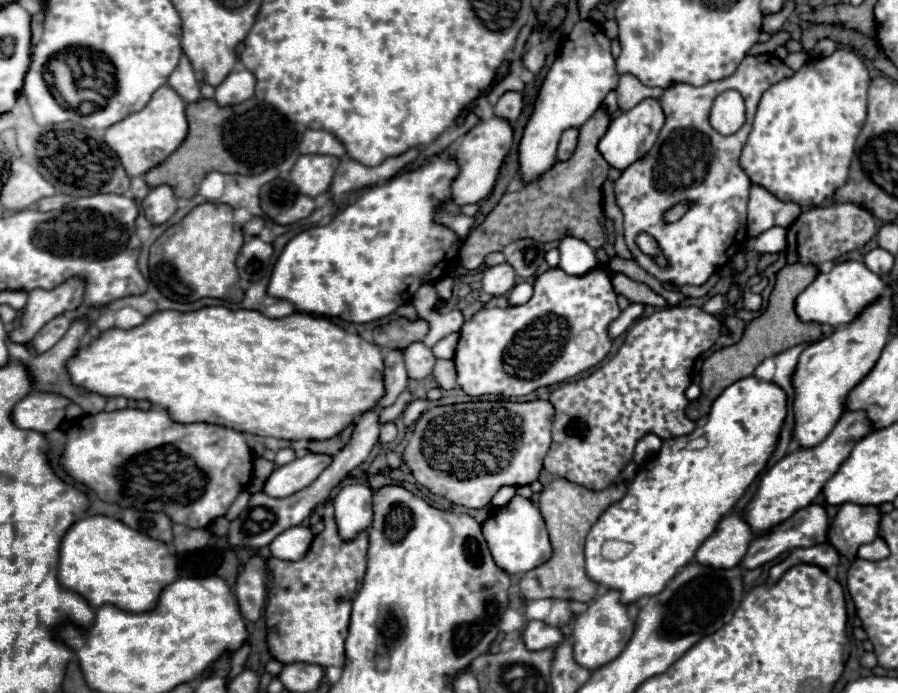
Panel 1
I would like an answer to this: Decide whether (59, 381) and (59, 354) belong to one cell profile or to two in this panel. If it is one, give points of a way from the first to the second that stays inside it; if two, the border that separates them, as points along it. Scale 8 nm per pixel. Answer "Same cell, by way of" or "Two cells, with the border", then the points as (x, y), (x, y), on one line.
Same cell, by way of (57, 368)

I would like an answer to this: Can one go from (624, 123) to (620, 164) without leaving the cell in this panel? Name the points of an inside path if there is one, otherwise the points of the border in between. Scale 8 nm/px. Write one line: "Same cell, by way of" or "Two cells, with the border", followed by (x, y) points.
Same cell, by way of (619, 134), (626, 155)

